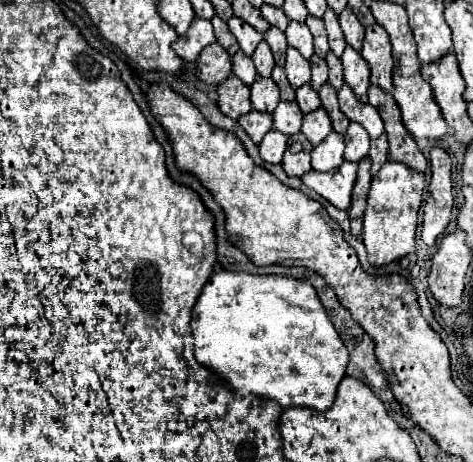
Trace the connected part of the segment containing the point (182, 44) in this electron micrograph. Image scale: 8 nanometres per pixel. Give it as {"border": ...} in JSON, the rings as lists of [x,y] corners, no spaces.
{"border":[[[195,17],[189,31],[185,35],[181,35],[177,39],[177,43],[173,43],[173,49],[181,59],[195,61],[199,57],[199,53],[203,51],[203,47],[207,47],[213,41],[215,41],[215,35],[213,35],[211,21]]]}

